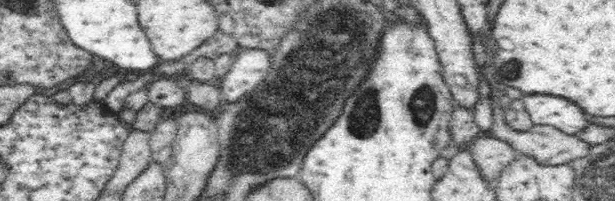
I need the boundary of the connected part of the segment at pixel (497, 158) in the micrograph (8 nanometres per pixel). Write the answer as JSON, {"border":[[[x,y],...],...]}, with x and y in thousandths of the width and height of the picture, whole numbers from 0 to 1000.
{"border":[[[785,667],[767,697],[763,746],[789,900],[802,915],[811,861],[846,776],[826,711]]]}

